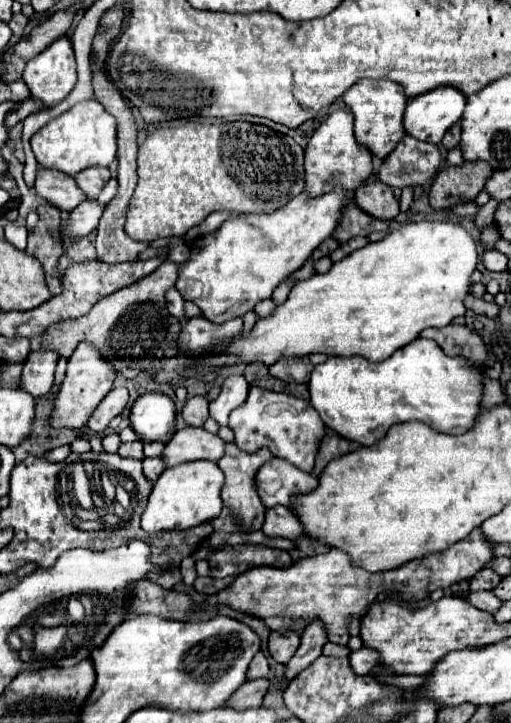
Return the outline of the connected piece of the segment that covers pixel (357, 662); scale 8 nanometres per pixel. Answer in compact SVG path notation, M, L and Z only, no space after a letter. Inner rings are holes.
M363 647L359 651L351 651L349 661L351 661L351 667L353 667L353 671L357 675L367 675L381 663L381 657L379 657L379 653L375 649Z

